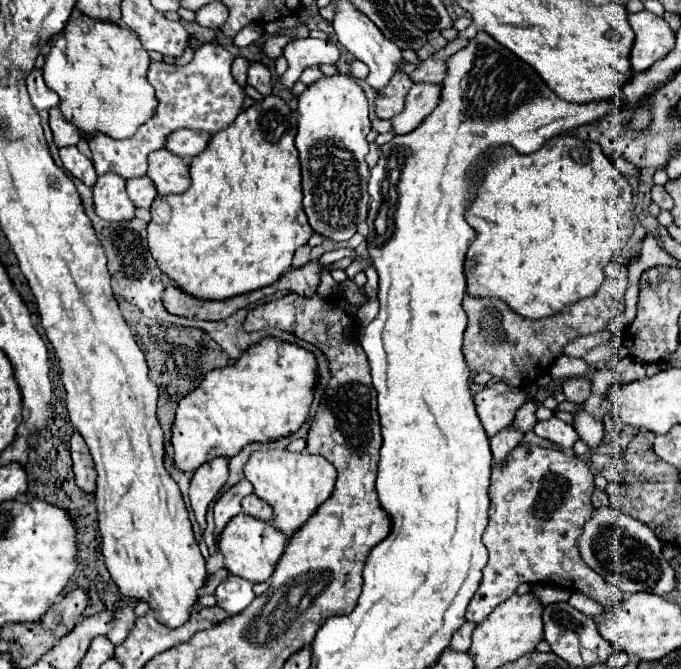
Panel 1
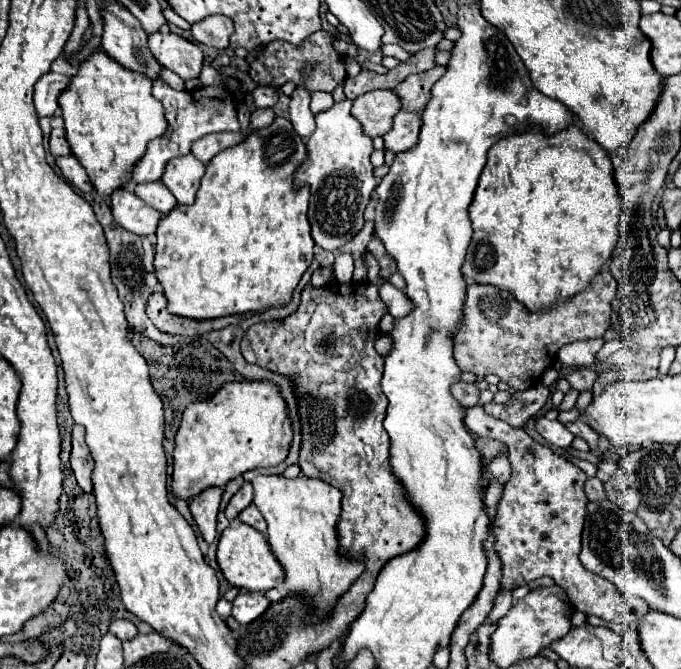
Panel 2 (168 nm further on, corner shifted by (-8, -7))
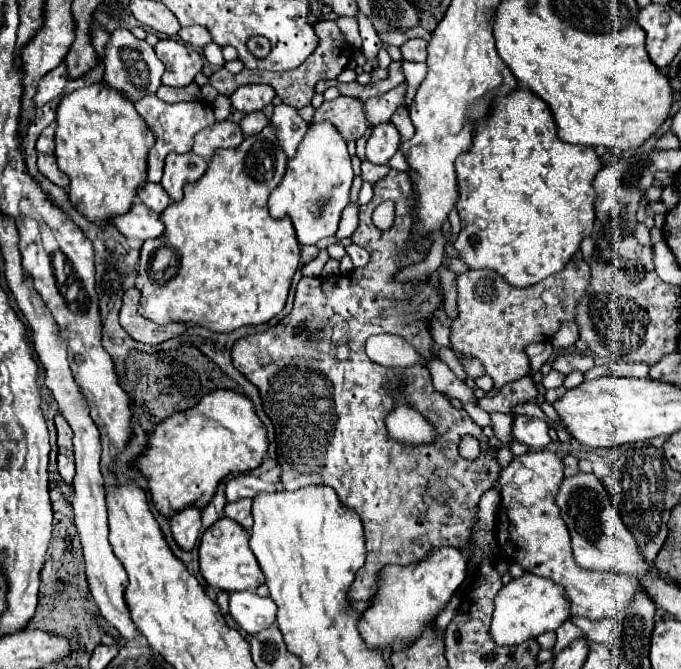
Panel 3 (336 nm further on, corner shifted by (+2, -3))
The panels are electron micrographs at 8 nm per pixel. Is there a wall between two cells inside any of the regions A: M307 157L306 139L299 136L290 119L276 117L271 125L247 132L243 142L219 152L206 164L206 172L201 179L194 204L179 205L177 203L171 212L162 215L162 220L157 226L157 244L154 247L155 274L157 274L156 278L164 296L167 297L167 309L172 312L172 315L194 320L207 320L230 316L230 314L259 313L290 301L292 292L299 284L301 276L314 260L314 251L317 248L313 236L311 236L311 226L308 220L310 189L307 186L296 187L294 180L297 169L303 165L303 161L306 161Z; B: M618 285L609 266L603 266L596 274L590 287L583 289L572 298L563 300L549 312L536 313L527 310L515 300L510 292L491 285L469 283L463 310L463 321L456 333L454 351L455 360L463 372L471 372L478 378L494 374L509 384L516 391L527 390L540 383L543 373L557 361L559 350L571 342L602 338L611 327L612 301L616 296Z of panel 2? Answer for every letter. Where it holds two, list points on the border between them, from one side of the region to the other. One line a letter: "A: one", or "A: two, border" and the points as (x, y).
A: one
B: one

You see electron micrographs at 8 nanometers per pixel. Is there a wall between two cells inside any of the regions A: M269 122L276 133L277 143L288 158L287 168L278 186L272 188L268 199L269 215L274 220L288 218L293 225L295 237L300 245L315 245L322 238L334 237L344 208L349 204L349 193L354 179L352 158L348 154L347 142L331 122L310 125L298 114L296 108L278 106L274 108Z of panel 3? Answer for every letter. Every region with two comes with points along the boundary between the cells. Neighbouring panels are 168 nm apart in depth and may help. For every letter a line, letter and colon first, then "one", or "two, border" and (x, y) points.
A: two, border (310, 125), (296, 147), (295, 154), (288, 159)

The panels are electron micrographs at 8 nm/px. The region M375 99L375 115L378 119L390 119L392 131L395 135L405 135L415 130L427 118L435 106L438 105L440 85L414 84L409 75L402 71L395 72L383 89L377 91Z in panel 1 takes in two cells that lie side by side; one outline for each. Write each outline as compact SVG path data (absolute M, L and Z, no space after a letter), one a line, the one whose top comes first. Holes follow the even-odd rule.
M402 71L395 72L383 89L377 91L375 99L375 115L385 120L395 116L404 109L404 99L414 83L409 75Z
M413 84L404 99L404 109L390 117L395 135L405 135L415 130L438 105L440 85Z

